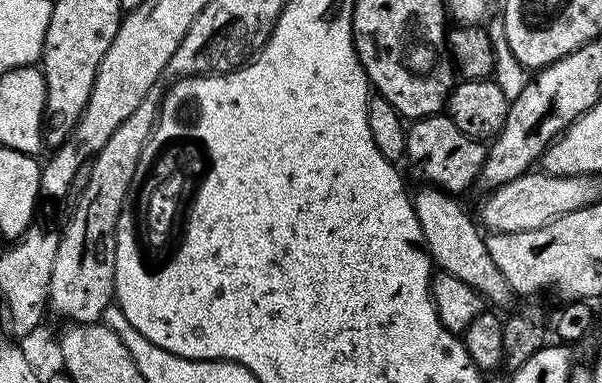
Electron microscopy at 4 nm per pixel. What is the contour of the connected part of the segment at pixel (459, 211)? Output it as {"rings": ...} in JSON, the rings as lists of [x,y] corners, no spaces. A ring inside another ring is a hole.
{"rings":[[[423,186],[419,193],[414,193],[415,213],[423,231],[427,252],[438,271],[453,274],[453,278],[461,278],[461,282],[473,286],[473,290],[477,290],[477,294],[481,294],[488,305],[503,310],[513,299],[509,282],[505,282],[505,274],[497,270],[497,262],[493,262],[489,254],[489,246],[476,217],[472,213],[470,216],[455,200],[458,199],[452,193],[430,186]]]}

